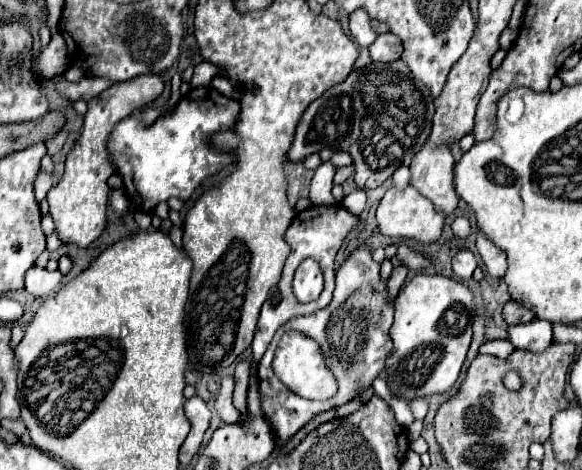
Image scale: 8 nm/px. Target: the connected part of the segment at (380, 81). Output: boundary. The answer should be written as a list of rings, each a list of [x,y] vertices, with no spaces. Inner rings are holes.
[[[399,59],[393,63],[371,63],[363,69],[355,69],[349,73],[349,77],[335,87],[331,87],[327,93],[323,93],[319,99],[315,99],[307,111],[303,113],[297,129],[293,143],[289,147],[287,159],[289,161],[303,161],[305,157],[319,153],[321,149],[331,149],[331,151],[349,151],[351,145],[361,145],[365,139],[365,121],[369,123],[367,131],[367,151],[355,151],[353,149],[353,163],[355,163],[355,183],[359,189],[375,189],[379,187],[385,179],[393,175],[393,171],[401,165],[409,167],[411,159],[415,153],[421,151],[423,143],[427,141],[431,133],[431,121],[433,121],[435,105],[431,93],[413,77],[411,69]]]

